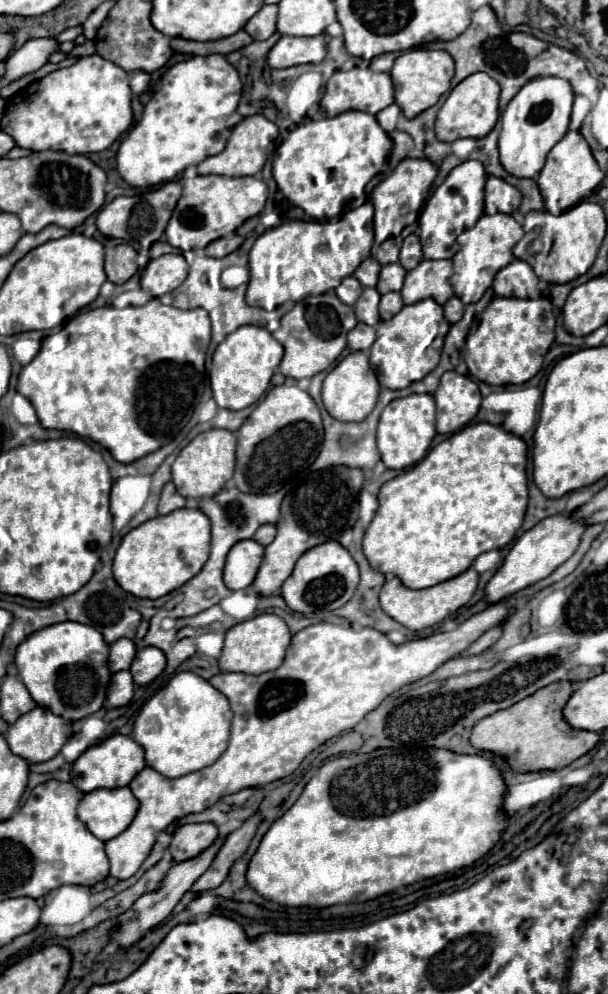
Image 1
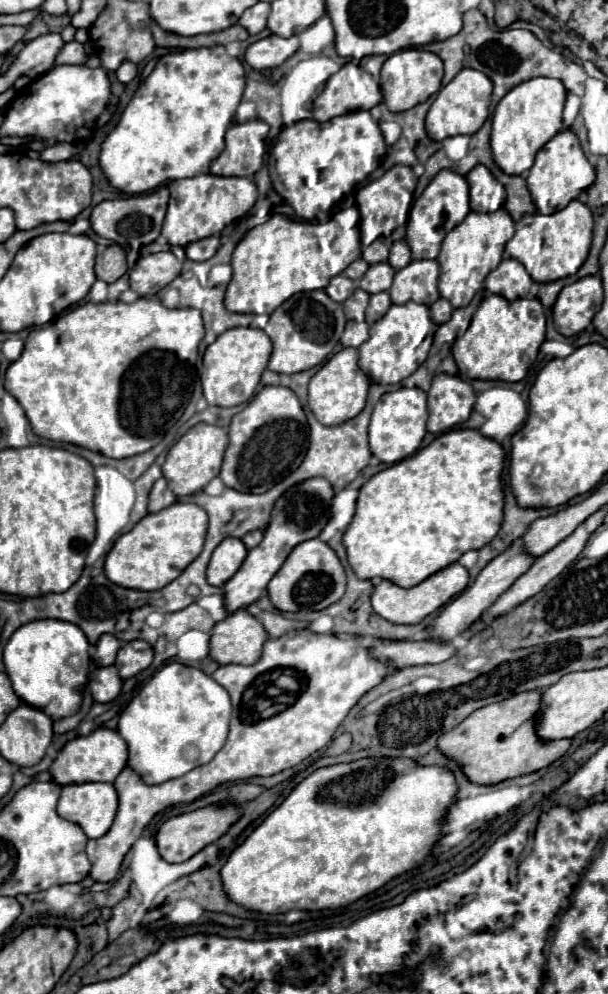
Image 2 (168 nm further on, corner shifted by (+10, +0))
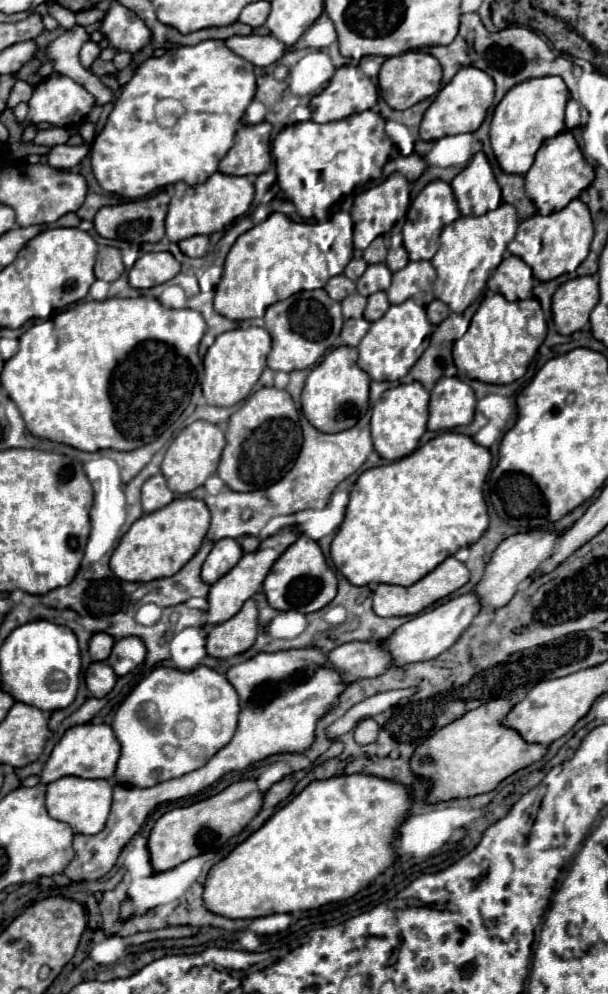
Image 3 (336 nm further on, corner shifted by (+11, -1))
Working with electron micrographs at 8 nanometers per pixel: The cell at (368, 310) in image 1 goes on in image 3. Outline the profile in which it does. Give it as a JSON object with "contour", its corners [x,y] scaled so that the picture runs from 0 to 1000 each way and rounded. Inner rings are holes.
{"contour":[[[579,295],[563,303],[563,315],[569,321],[592,321],[602,311],[602,301],[592,295]]]}

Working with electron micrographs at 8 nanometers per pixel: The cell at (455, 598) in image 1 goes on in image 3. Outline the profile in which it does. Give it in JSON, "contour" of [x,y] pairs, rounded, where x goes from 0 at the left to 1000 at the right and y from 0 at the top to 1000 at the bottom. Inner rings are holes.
{"contour":[[[737,560],[734,564],[727,564],[714,574],[707,574],[701,580],[694,580],[691,585],[684,585],[674,591],[655,591],[655,589],[622,589],[622,593],[615,595],[615,617],[625,621],[668,621],[668,619],[688,619],[691,615],[697,615],[701,611],[707,611],[711,607],[737,601],[740,597],[747,597],[750,593],[757,593],[760,589],[766,589],[773,582],[773,576],[766,572],[763,566],[757,566],[747,560]]]}

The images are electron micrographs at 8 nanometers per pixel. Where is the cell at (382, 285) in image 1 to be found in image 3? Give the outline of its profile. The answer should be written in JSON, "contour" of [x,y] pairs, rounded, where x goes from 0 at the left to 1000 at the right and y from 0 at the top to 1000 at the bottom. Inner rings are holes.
{"contour":[[[618,265],[605,267],[599,277],[589,281],[586,291],[592,297],[605,299],[618,293],[635,293],[641,289],[641,283],[645,283],[645,273],[635,269],[635,265]]]}

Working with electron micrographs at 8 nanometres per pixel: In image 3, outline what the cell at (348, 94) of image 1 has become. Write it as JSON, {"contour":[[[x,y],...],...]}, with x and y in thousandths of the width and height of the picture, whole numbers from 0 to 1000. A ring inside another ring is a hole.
{"contour":[[[566,65],[543,79],[539,88],[510,102],[513,122],[539,124],[566,120],[579,114],[605,112],[622,102],[622,90],[592,67]]]}

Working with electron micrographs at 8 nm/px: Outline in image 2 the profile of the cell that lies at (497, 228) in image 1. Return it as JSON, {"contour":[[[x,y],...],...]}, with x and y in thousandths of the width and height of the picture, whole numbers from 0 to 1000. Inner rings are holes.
{"contour":[[[821,209],[817,213],[808,215],[771,213],[771,217],[732,237],[725,254],[719,258],[725,270],[719,282],[722,296],[732,302],[738,302],[745,310],[768,308],[778,302],[778,298],[794,290],[798,278],[821,268],[831,245],[844,239],[844,235],[847,235],[847,225],[837,213],[831,213],[831,209]]]}

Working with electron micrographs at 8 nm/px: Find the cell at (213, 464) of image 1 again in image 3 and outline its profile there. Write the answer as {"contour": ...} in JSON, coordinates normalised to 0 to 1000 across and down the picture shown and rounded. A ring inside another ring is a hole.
{"contour":[[[319,424],[316,428],[303,430],[296,434],[296,438],[276,450],[270,464],[266,464],[266,478],[273,480],[283,496],[306,498],[306,496],[319,494],[322,490],[332,490],[336,484],[355,476],[368,448],[372,448],[368,434],[365,434],[365,430],[359,430],[352,426]]]}

